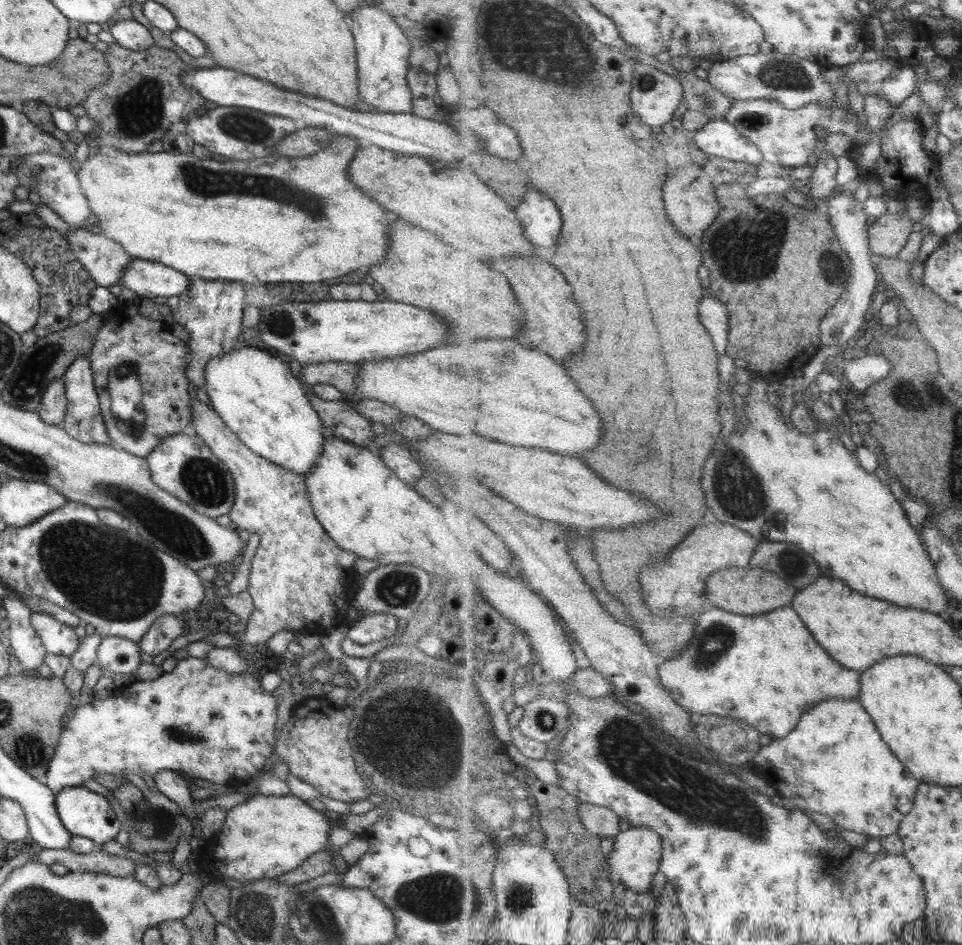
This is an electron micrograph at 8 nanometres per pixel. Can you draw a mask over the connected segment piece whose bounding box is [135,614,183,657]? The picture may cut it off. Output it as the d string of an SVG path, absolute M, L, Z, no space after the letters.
M175 614L157 616L149 630L143 633L137 640L136 645L141 652L155 656L162 650L167 649L169 644L183 633L183 622Z

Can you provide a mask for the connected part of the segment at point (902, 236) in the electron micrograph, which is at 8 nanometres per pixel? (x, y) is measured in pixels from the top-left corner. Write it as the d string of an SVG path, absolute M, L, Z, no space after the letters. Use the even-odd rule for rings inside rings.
M905 209L903 217L885 213L870 226L870 249L876 256L896 257L905 248L911 233L913 222Z

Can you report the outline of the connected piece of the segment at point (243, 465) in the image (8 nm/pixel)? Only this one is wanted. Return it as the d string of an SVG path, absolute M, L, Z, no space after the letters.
M191 400L191 406L192 420L187 431L205 442L210 451L225 464L233 480L235 497L233 507L227 514L231 526L245 529L249 533L256 532L260 536L255 554L251 558L246 586L254 610L249 614L245 628L239 630L240 633L235 638L238 637L241 644L253 648L260 647L271 635L281 630L319 636L327 629L335 628L344 619L347 608L352 604L352 600L346 598L345 584L347 580L351 580L354 570L352 564L358 557L337 548L323 527L317 523L304 491L303 477L253 454L205 403Z

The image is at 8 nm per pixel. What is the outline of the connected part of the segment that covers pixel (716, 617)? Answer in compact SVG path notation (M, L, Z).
M710 605L699 615L694 634L695 640L693 644L689 644L689 648L685 647L678 657L661 661L660 676L664 687L672 693L676 701L697 716L739 718L754 726L761 734L785 738L795 730L801 716L811 706L829 698L860 698L862 684L859 672L835 662L827 654L827 650L819 646L819 642L813 638L813 634L793 608L779 608L763 615L746 616Z

